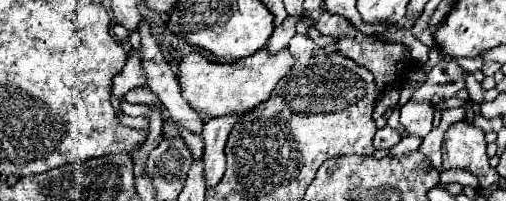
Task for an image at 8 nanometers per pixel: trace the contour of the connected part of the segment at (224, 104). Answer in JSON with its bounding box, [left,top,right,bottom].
[178,49,294,119]

